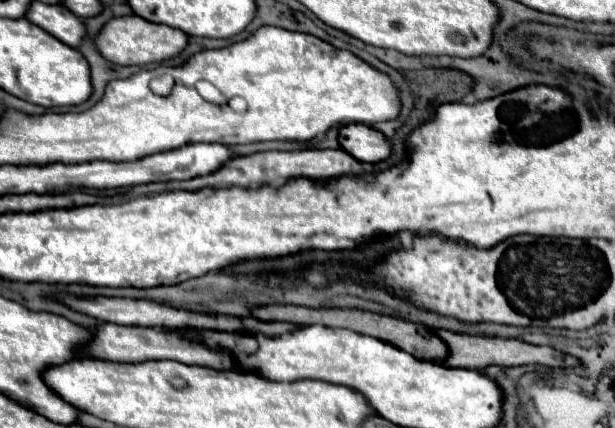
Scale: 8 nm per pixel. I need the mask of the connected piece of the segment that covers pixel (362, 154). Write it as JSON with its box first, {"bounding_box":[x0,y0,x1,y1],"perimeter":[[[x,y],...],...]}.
{"bounding_box":[338,123,390,162],"perimeter":[[[351,123],[342,126],[338,132],[340,148],[344,148],[350,156],[356,156],[360,162],[380,162],[390,154],[388,140],[374,128],[366,124]]]}

